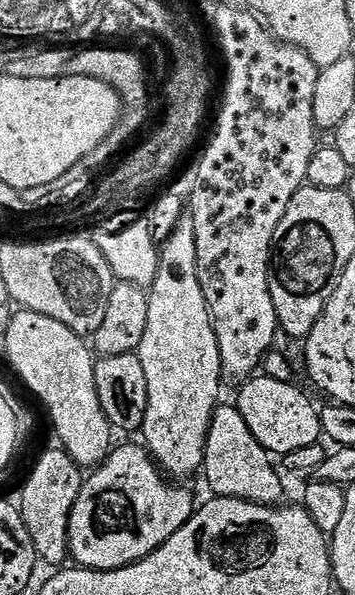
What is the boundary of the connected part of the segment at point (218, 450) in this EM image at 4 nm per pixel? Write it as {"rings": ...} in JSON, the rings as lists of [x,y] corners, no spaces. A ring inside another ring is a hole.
{"rings":[[[218,404],[207,431],[203,474],[213,497],[243,499],[256,505],[280,506],[285,497],[282,474],[273,466],[274,458],[251,435],[251,427],[243,420],[236,404]],[[281,476],[281,477],[280,477]]]}

